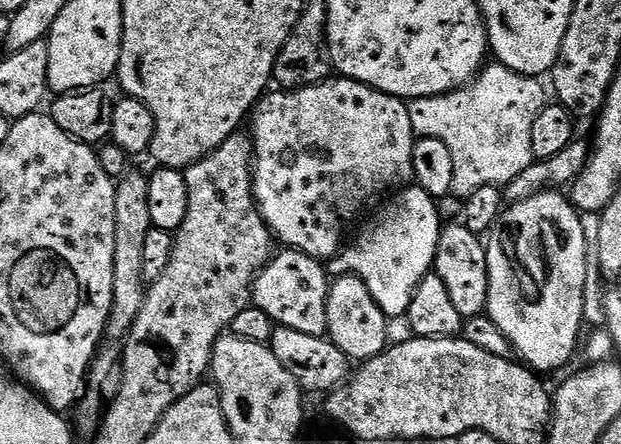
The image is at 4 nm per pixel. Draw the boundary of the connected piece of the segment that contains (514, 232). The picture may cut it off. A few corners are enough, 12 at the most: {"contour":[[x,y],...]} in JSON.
{"contour":[[548,189],[484,242],[486,314],[535,372],[583,337],[579,211]]}

